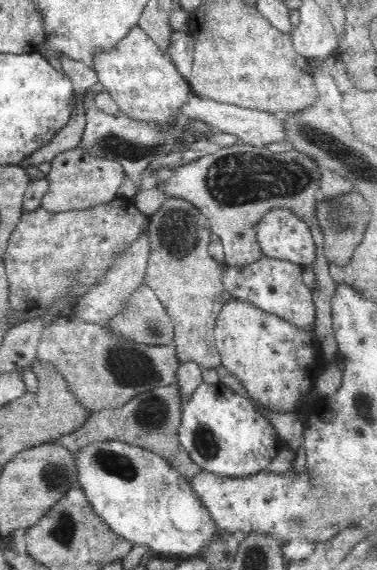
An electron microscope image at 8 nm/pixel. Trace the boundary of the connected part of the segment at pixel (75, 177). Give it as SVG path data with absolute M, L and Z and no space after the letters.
M79 146L60 153L51 164L51 170L46 175L49 180L49 191L41 201L41 208L50 212L91 209L109 203L111 199L118 197L117 190L127 176L119 161L97 158Z

